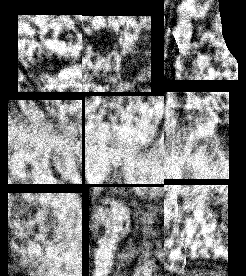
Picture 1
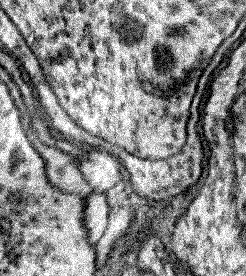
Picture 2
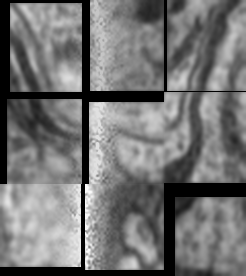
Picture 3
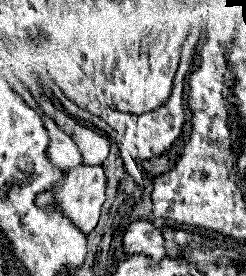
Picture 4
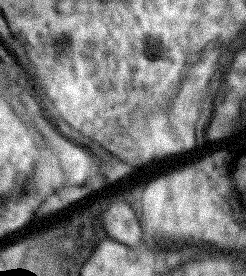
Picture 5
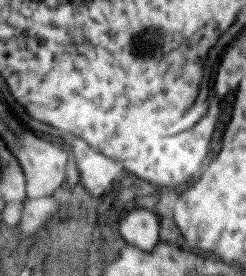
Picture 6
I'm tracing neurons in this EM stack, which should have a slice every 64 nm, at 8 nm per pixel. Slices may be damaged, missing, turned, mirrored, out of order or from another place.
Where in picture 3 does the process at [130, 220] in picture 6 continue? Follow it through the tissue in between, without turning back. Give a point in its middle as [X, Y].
[136, 233]

